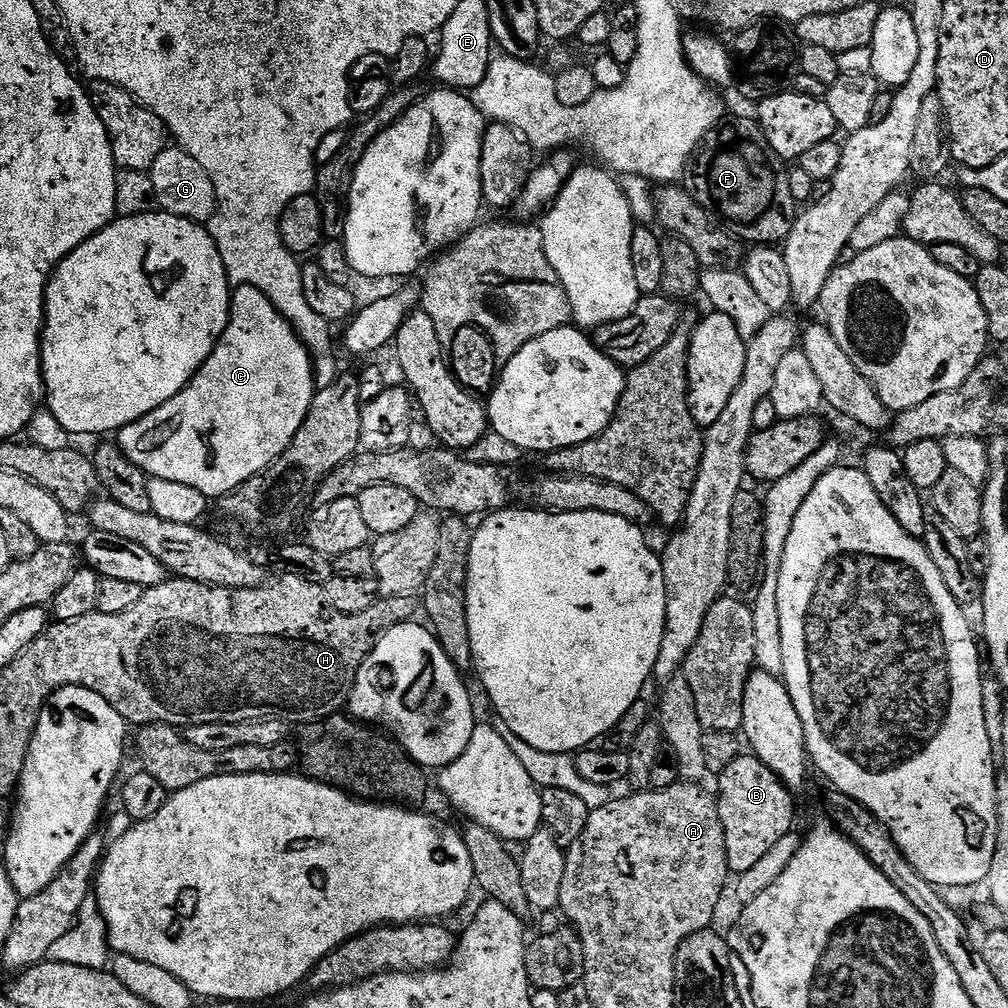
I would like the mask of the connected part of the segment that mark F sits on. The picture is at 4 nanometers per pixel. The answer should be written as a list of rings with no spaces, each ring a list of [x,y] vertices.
[[[736,116],[733,120],[731,120],[731,118],[721,120],[720,123],[715,124],[714,127],[704,135],[702,142],[697,146],[695,152],[693,152],[692,159],[688,162],[686,169],[686,187],[688,193],[690,193],[690,195],[692,195],[705,210],[712,213],[715,219],[727,225],[732,235],[735,236],[737,240],[748,246],[776,246],[788,239],[790,230],[794,226],[794,222],[798,215],[796,199],[794,198],[794,194],[790,194],[790,178],[788,177],[788,174],[789,169],[786,167],[785,161],[781,160],[778,153],[768,145],[768,139],[765,138],[759,123],[757,123],[755,119],[747,120],[744,116]]]

